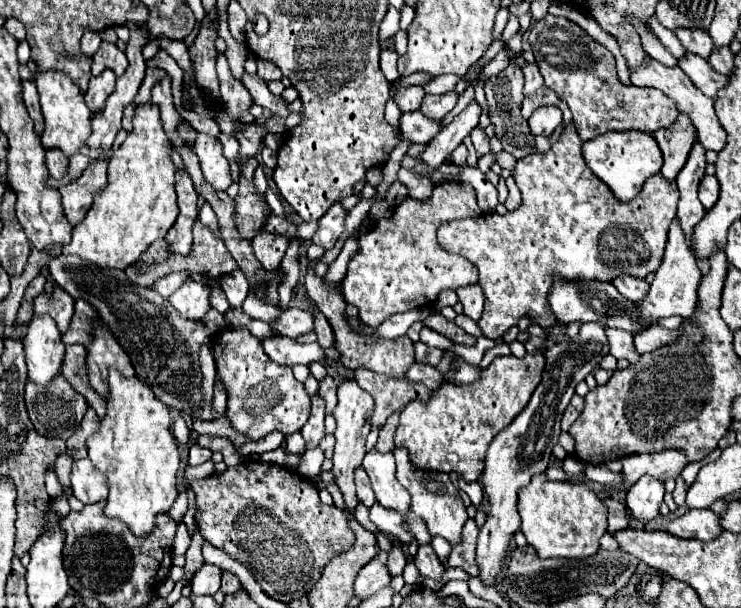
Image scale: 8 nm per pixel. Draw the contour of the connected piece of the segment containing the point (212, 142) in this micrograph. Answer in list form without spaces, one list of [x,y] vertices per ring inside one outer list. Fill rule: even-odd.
[[[198,132],[194,152],[200,160],[206,182],[210,182],[216,190],[226,190],[232,184],[232,178],[230,178],[230,164],[222,154],[220,140]]]

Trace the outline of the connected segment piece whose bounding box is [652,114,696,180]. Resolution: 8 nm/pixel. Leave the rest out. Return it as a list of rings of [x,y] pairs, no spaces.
[[[680,114],[678,120],[670,128],[660,128],[658,132],[652,132],[656,138],[662,154],[664,154],[664,166],[660,170],[666,180],[676,180],[678,172],[686,164],[688,152],[696,140],[696,128],[690,122],[686,114]]]

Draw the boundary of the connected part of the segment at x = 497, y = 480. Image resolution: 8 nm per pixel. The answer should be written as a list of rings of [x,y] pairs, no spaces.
[[[582,324],[580,334],[576,338],[558,336],[554,344],[546,348],[544,374],[528,406],[512,420],[508,428],[498,432],[496,438],[492,440],[484,458],[484,472],[482,472],[484,480],[482,486],[490,498],[490,512],[486,516],[484,526],[480,528],[476,546],[476,566],[480,570],[478,576],[484,586],[496,586],[510,538],[514,536],[514,532],[520,530],[520,516],[516,510],[518,490],[530,484],[534,476],[542,474],[548,468],[552,448],[558,444],[562,414],[574,394],[576,384],[588,376],[588,372],[596,366],[596,358],[598,360],[604,358],[608,350],[610,350],[608,338],[600,324]]]

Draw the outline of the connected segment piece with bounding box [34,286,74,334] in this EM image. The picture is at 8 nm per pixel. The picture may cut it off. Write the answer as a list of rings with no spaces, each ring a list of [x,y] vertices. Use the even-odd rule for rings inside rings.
[[[54,286],[54,292],[50,296],[46,296],[44,292],[34,300],[34,314],[42,316],[48,314],[54,318],[54,322],[58,324],[58,330],[64,334],[70,320],[72,320],[72,312],[74,312],[74,298],[70,294],[66,294],[62,288]]]

